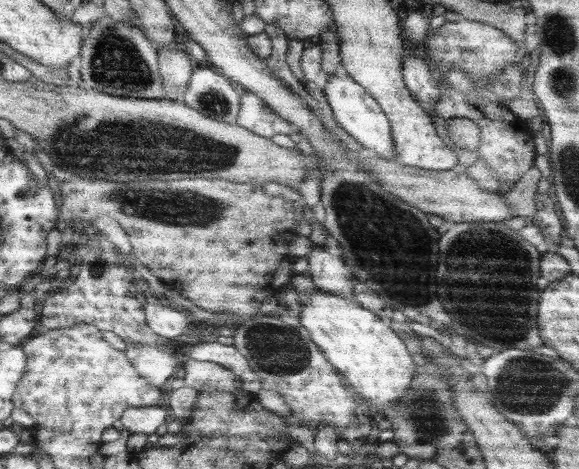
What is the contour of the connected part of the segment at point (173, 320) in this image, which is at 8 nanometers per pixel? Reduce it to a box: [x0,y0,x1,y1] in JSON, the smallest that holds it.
[144,303,190,339]

